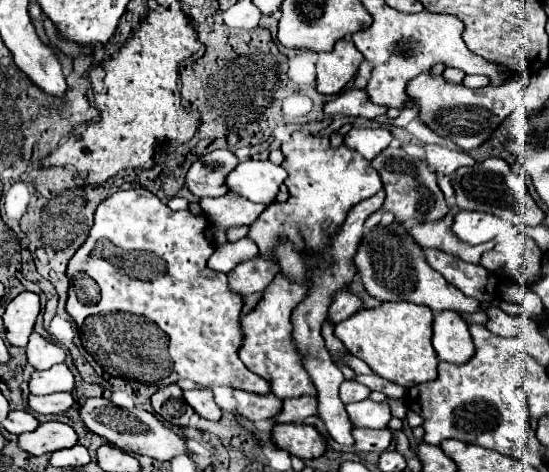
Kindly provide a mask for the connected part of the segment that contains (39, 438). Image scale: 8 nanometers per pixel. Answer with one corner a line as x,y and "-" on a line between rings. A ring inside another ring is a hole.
43,422
37,430
19,436
19,448
31,456
43,456
59,448
69,448
77,444
77,434
71,426
63,422

